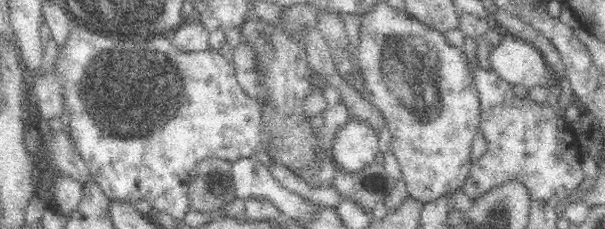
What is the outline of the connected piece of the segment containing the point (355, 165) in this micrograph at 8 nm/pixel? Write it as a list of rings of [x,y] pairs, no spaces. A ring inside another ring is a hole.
[[[349,118],[336,131],[330,150],[333,159],[350,172],[381,160],[378,133],[365,120]]]

